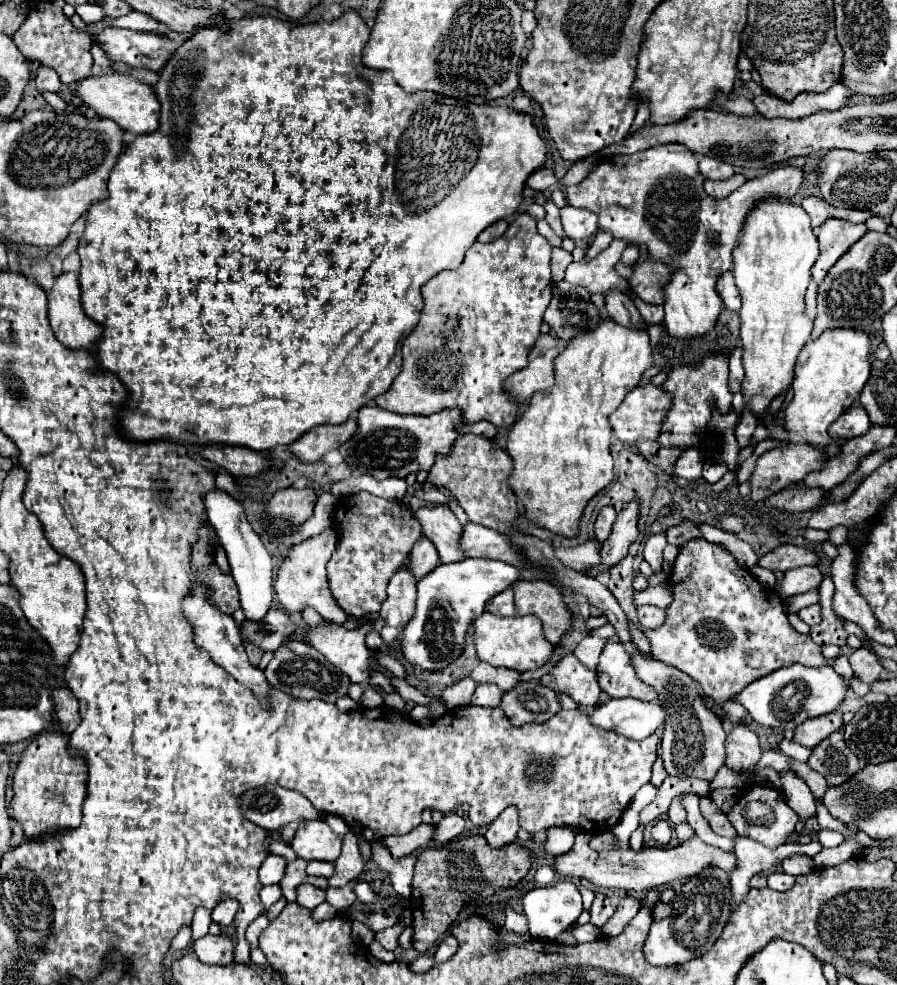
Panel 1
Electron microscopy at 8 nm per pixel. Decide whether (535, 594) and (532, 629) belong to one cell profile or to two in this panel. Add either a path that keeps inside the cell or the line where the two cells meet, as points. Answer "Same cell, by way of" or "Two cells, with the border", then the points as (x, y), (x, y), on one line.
Two cells, with the border (517, 616), (536, 615), (543, 625), (546, 639), (555, 646)

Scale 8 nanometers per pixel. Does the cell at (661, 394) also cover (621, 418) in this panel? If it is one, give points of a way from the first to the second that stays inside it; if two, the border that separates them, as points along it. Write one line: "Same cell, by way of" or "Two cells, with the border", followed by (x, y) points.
Same cell, by way of (642, 407)

